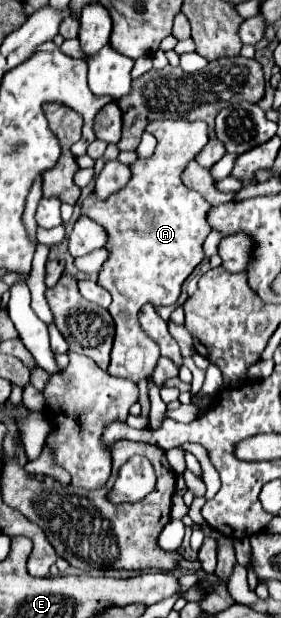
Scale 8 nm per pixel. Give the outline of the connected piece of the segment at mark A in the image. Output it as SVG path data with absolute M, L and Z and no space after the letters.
M152 121L146 127L158 139L156 153L150 159L140 159L132 169L132 179L106 201L88 195L82 203L82 213L102 223L108 231L110 257L102 265L98 285L110 291L110 315L116 323L116 337L110 353L108 373L134 383L146 379L158 363L158 345L142 333L138 311L144 303L169 306L178 301L182 283L204 259L202 243L210 233L206 213L210 203L200 193L182 183L182 173L194 155L206 145L206 123L202 121Z

